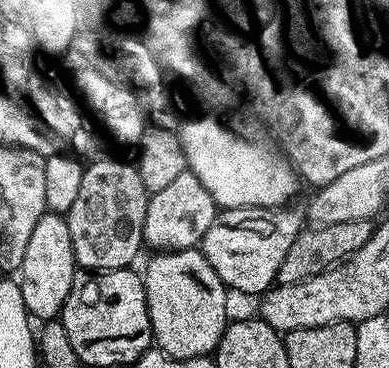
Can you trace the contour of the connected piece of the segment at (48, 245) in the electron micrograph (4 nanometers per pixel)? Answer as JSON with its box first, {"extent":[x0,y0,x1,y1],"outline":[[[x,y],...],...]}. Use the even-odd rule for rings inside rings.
{"extent":[18,214,78,322],"outline":[[[60,214],[40,216],[33,227],[29,241],[26,242],[24,257],[18,269],[18,283],[24,308],[29,317],[40,319],[40,322],[57,319],[64,300],[72,289],[72,281],[77,275],[78,265],[68,233],[68,221]]]}

